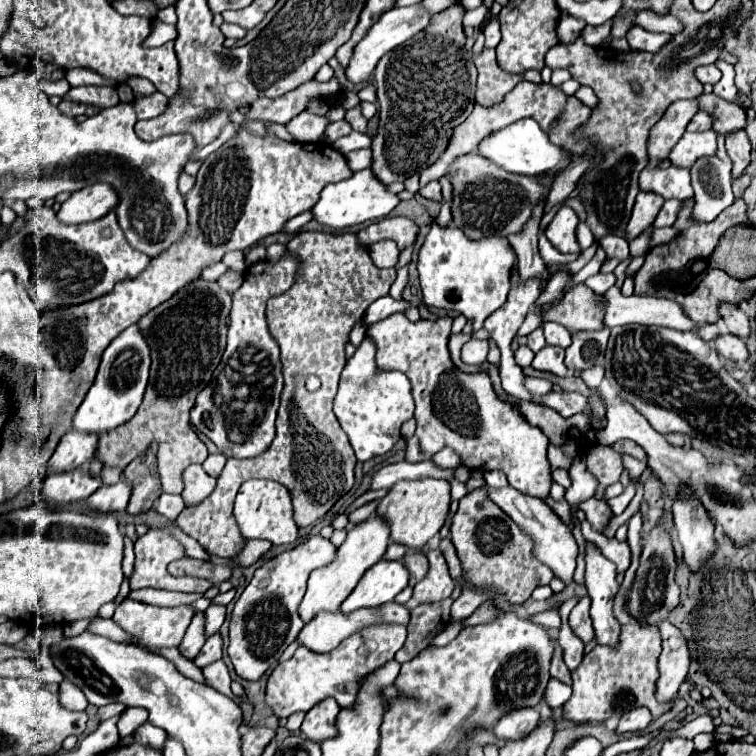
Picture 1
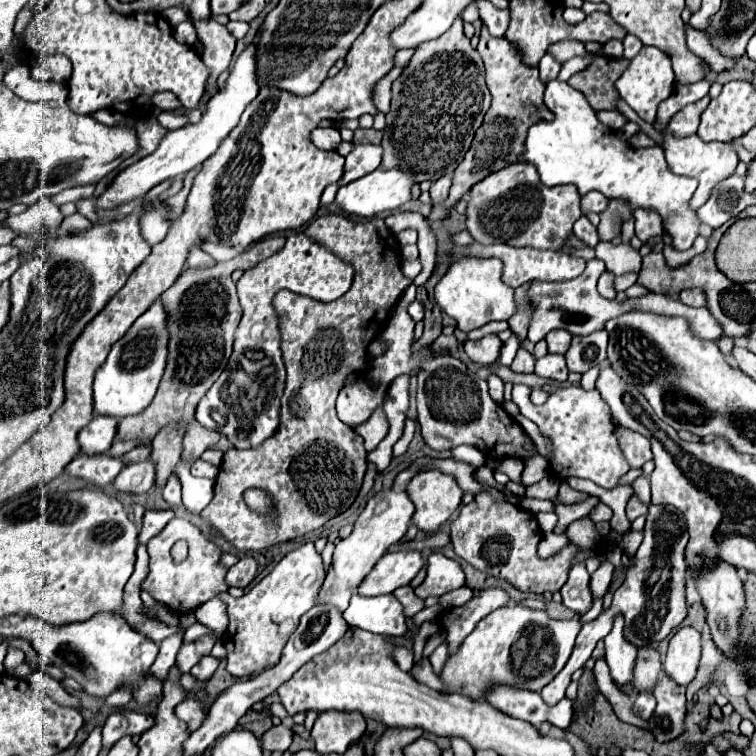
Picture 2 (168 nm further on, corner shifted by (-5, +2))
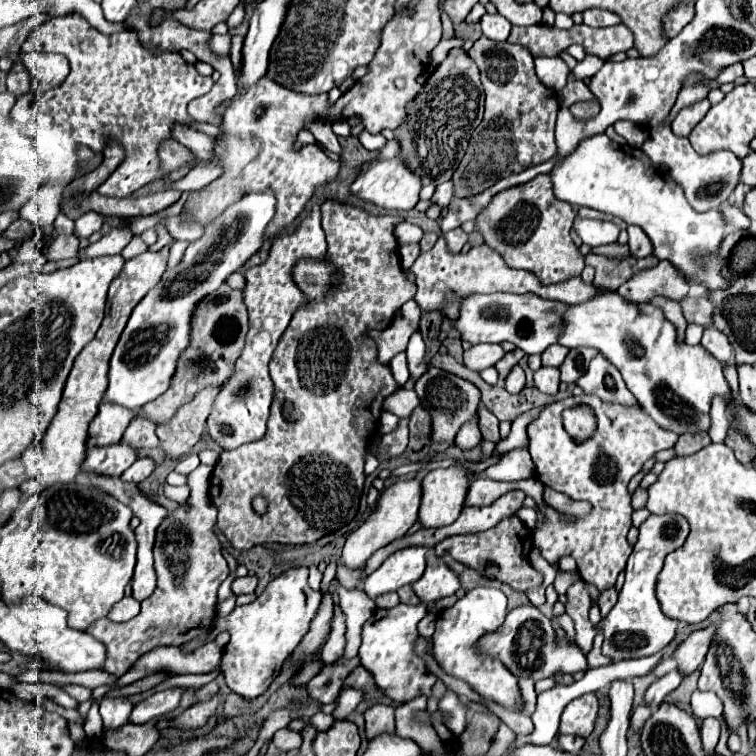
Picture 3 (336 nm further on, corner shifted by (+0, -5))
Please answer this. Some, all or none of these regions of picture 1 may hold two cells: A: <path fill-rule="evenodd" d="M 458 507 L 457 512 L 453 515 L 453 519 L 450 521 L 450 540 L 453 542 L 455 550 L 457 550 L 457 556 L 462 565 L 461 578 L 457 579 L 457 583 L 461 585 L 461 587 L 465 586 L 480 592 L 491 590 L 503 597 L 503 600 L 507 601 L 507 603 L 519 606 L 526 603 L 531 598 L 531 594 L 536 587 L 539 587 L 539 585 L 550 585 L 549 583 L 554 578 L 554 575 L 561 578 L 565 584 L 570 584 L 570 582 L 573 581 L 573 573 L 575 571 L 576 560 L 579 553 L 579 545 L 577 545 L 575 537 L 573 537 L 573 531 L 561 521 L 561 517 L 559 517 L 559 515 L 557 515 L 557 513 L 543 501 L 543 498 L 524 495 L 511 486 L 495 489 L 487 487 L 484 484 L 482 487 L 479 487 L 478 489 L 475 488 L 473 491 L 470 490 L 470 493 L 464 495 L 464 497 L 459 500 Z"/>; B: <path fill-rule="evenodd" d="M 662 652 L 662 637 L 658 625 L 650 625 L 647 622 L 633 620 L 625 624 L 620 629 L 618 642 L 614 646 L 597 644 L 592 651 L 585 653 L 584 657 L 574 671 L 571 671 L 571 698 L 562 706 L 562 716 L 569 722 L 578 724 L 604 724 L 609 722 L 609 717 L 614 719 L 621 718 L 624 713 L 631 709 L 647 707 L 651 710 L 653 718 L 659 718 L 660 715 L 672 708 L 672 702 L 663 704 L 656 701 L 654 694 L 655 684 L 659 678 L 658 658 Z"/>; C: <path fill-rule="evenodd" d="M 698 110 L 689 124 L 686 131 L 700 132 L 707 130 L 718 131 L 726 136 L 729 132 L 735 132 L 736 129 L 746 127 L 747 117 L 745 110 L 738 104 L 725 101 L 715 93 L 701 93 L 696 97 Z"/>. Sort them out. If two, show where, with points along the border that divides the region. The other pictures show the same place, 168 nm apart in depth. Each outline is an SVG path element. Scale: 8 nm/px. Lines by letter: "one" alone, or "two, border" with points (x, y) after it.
A: two, border (488, 487), (488, 496), (529, 539), (532, 554), (554, 574)
B: one
C: two, border (698, 110), (705, 110), (710, 115), (713, 128)

